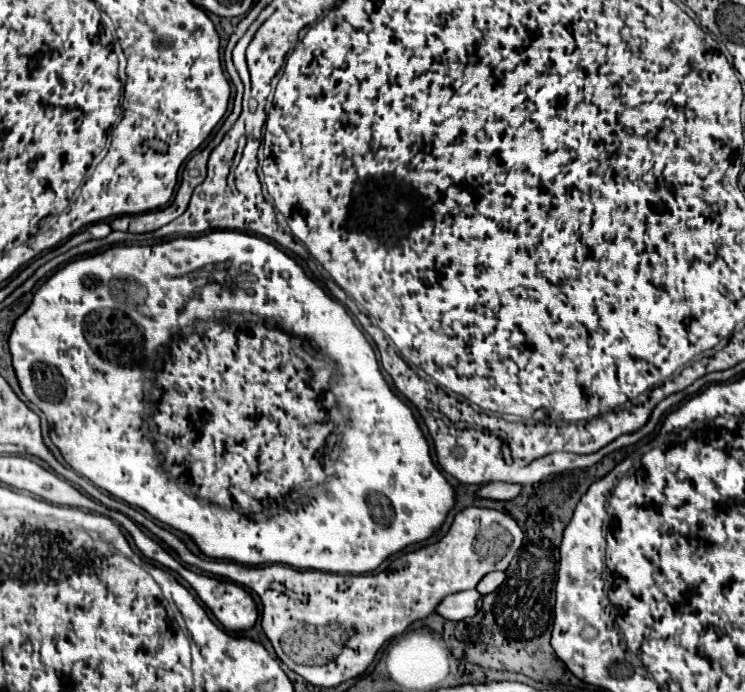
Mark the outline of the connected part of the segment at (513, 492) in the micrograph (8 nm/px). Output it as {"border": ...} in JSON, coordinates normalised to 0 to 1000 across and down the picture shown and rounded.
{"border":[[[660,697],[652,702],[644,702],[639,708],[642,720],[655,720],[655,723],[685,723],[698,714],[698,699],[679,699],[679,697]]]}

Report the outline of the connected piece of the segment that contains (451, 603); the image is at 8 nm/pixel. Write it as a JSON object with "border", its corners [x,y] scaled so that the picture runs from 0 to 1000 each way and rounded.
{"border":[[[639,853],[612,855],[607,861],[599,861],[593,873],[585,879],[585,884],[607,899],[617,899],[626,893],[634,893],[647,876],[647,861]]]}

